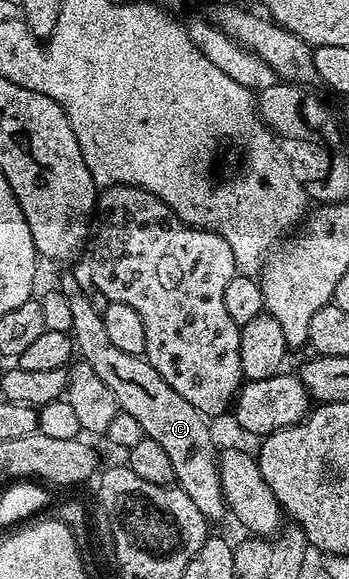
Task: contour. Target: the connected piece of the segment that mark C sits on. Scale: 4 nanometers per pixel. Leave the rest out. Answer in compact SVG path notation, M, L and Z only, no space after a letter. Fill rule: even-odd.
M71 299L71 335L76 355L99 374L117 399L118 409L131 414L142 426L144 435L163 446L167 458L171 458L176 487L182 488L187 498L195 502L199 514L203 514L206 520L216 522L226 519L227 509L217 469L219 448L213 445L213 432L209 429L210 421L206 416L191 406L187 398L175 394L175 390L163 382L148 360L126 354L111 343L98 305L89 300Z

